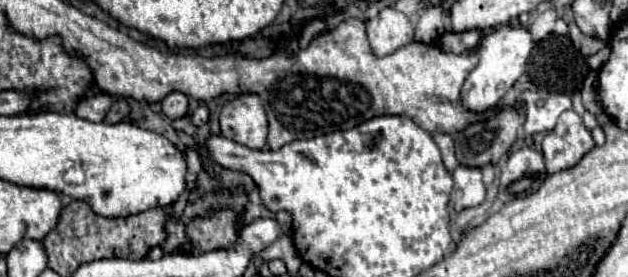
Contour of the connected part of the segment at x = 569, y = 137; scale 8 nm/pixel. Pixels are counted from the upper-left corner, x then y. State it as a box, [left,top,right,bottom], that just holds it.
[542,111,594,175]

